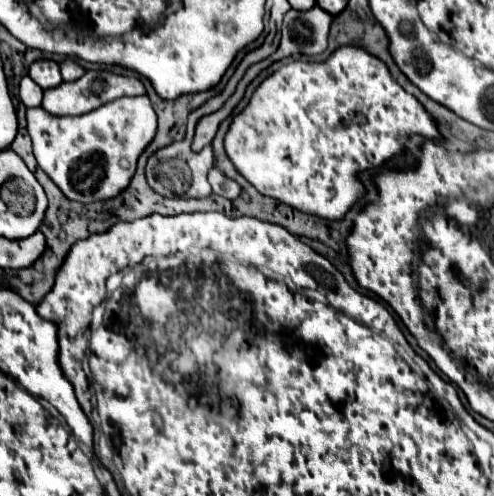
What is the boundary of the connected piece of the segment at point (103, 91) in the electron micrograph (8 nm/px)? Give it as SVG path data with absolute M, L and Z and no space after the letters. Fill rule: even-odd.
M88 69L80 79L72 83L60 83L58 87L44 91L42 107L54 115L84 115L118 97L134 97L134 95L144 95L144 85L138 77L126 77L126 75L116 75L112 71Z

